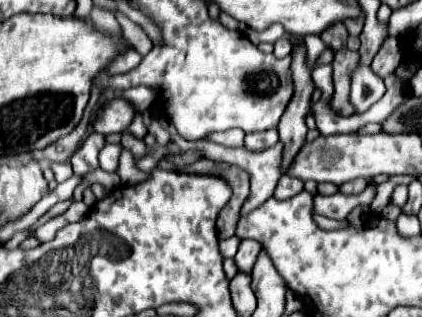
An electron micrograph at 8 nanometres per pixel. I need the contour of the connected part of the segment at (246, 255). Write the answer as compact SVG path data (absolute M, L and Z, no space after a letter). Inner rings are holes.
M241 239L239 251L235 255L237 269L239 271L245 271L245 273L251 273L251 267L255 265L255 259L257 259L259 251L261 251L259 241L255 241L255 239Z

